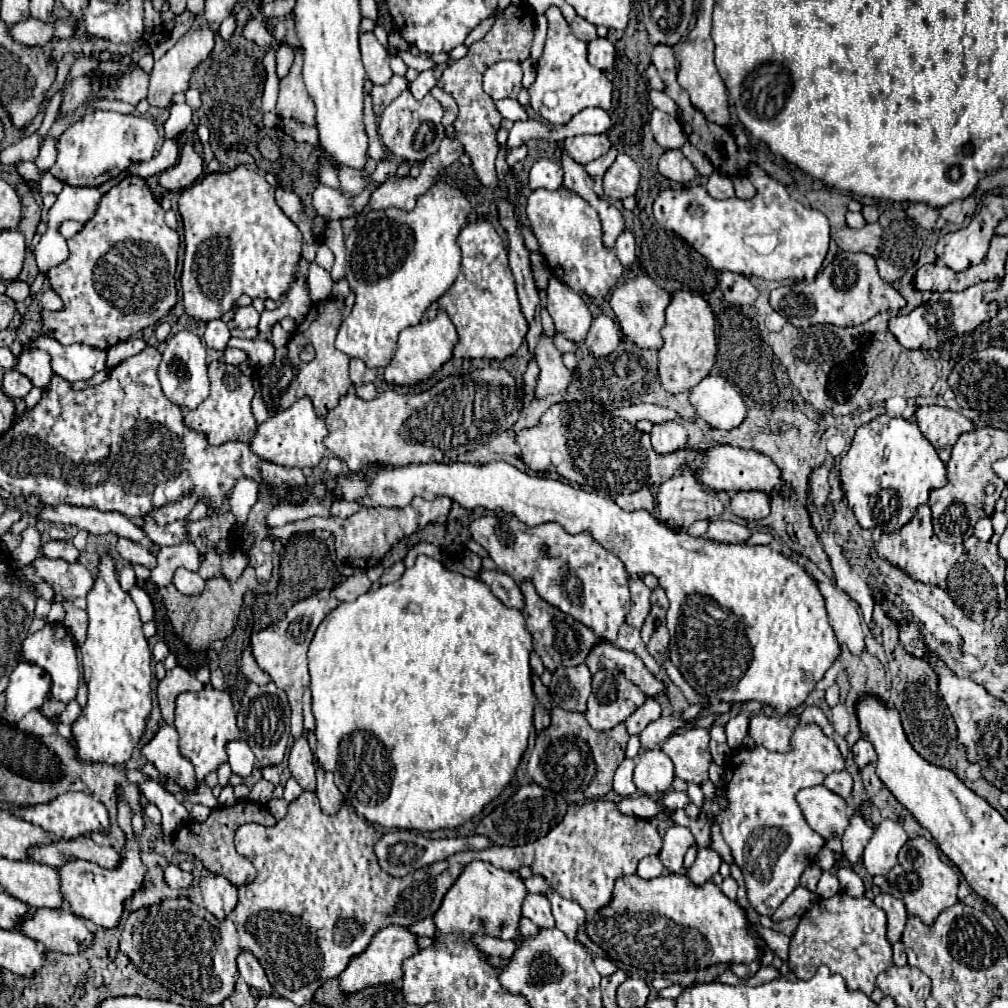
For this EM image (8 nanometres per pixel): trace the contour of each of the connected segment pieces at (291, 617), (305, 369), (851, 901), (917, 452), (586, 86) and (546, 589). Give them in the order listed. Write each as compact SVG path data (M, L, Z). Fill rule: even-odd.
M313 595L309 599L303 599L295 603L283 621L277 625L269 625L267 629L251 635L251 651L255 655L257 665L271 675L271 681L283 689L289 697L291 705L291 735L299 739L303 735L303 713L301 713L301 695L305 685L309 683L309 671L307 671L307 647L319 627L319 623L325 619L329 611L333 611L339 605L335 597L329 595Z
M349 295L347 299L343 301L325 301L325 303L315 303L311 307L311 313L307 315L307 319L297 325L287 349L289 349L289 355L287 355L287 361L289 365L293 367L293 379L289 383L289 387L279 395L279 409L287 409L291 407L297 399L301 397L309 397L313 401L313 407L315 407L315 413L319 417L325 417L329 409L333 409L339 401L339 397L343 397L349 387L351 387L351 379L349 379L349 357L345 353L341 353L337 347L335 347L335 335L343 323L343 315L349 315L351 313L351 307L353 307L353 301L355 297ZM305 345L311 345L315 349L315 357L313 361L305 363L299 359L299 353Z
M837 893L831 899L819 899L799 921L789 947L789 967L799 979L811 979L819 965L827 965L831 973L839 973L845 979L845 985L849 991L861 991L867 997L875 989L875 977L883 973L887 967L893 965L893 951L891 943L887 941L887 919L885 911L875 907L875 903L867 897L855 899L847 893Z
M879 415L857 429L847 455L839 463L839 479L847 505L863 529L881 527L883 533L895 533L913 519L921 503L927 503L931 489L947 483L947 471L915 421Z
M551 5L545 11L545 17L549 21L549 33L545 41L543 57L537 63L537 79L529 87L531 95L531 107L535 113L539 113L545 121L551 125L565 125L571 121L573 115L587 107L601 107L609 111L611 107L611 81L605 77L603 71L597 67L591 67L587 61L587 43L579 41L571 27L567 25L561 11Z
M513 515L479 517L469 525L469 531L473 539L487 549L499 571L511 575L517 583L531 579L547 603L581 621L601 639L609 643L617 639L625 613L631 609L629 575L623 563L593 541L589 533L569 535L557 523L529 527Z

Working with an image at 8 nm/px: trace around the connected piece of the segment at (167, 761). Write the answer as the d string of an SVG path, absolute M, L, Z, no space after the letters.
M161 723L151 741L141 747L141 753L157 767L161 775L177 781L181 787L195 789L199 785L195 781L193 765L179 753L179 735L173 725Z

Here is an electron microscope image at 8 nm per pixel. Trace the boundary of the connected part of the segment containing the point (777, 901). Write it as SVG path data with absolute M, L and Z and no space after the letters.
M799 725L791 745L793 749L785 755L771 753L765 747L737 751L729 763L731 771L725 771L723 777L729 807L715 815L733 861L743 873L747 901L759 915L769 917L799 885L801 873L815 861L815 855L825 845L825 839L805 821L795 793L803 787L821 785L829 773L845 769L845 759L835 741L817 725Z

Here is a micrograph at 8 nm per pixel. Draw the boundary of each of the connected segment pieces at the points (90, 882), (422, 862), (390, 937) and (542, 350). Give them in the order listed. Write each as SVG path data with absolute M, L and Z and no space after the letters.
M123 801L119 803L117 823L127 837L127 849L123 851L123 863L119 863L119 867L105 869L105 867L99 867L97 863L83 861L83 859L73 859L65 863L63 867L57 867L59 877L61 877L61 895L63 895L63 903L67 905L67 909L73 915L79 915L107 929L117 925L121 911L123 911L123 901L137 891L137 887L143 883L143 877L145 877L145 865L139 859L139 843L131 829L131 811L127 803Z
M389 831L375 843L375 855L377 855L377 861L383 867L383 871L387 871L393 877L403 877L411 871L417 871L419 867L427 867L431 863L443 861L443 859L451 857L453 853L469 851L469 849L485 849L489 845L491 845L491 839L487 839L483 835L453 837L453 839L427 839L415 831Z
M385 927L383 931L375 933L371 937L371 943L367 945L367 951L363 955L355 955L347 969L339 975L339 987L343 993L357 993L365 987L375 987L381 983L389 983L395 979L401 979L401 963L403 959L411 957L417 951L415 935L407 931L405 927Z
M543 335L537 345L535 361L541 369L541 373L537 377L537 385L535 385L537 399L555 395L555 393L563 393L569 387L571 371L563 365L561 353L557 351L557 347L553 345L553 341L547 335Z

